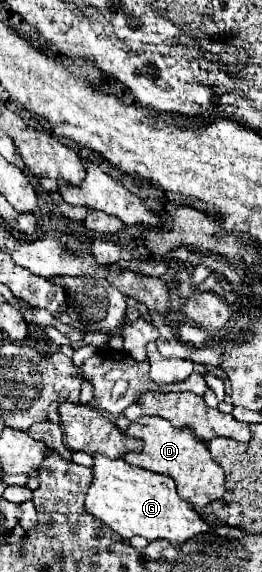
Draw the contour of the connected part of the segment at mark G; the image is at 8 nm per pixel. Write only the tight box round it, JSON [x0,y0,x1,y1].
[85,456,209,546]

